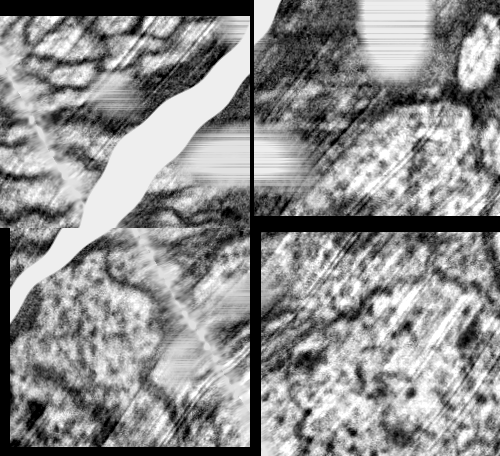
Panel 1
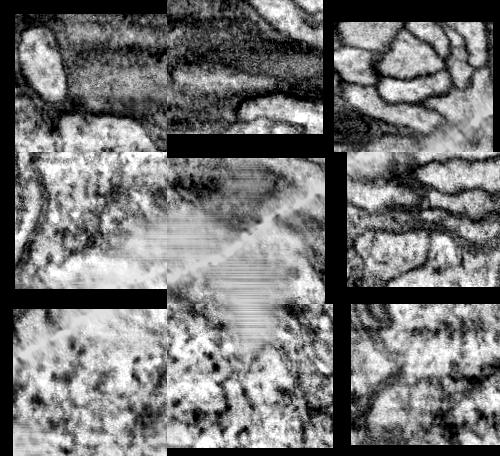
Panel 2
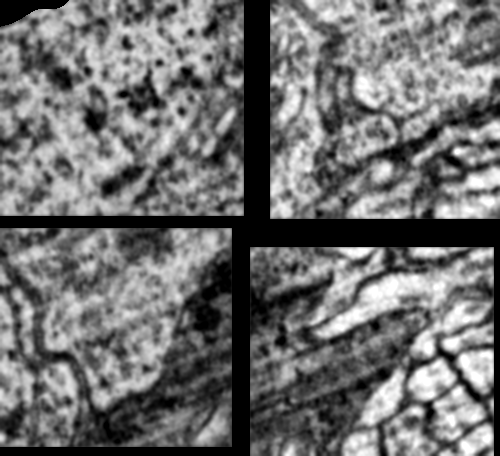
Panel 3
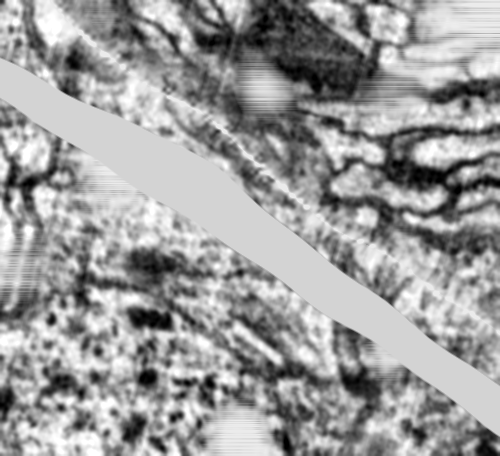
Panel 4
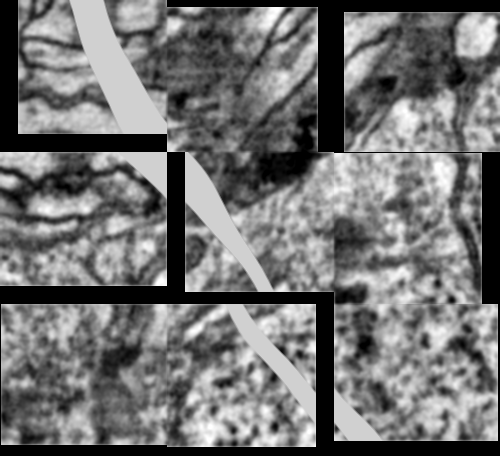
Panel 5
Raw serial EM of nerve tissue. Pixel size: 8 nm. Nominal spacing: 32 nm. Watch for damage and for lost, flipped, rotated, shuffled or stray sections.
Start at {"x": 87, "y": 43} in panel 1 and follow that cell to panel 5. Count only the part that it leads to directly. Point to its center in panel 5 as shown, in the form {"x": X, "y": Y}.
{"x": 57, "y": 24}

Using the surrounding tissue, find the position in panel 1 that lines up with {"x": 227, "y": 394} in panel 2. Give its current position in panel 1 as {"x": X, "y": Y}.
{"x": 298, "y": 422}

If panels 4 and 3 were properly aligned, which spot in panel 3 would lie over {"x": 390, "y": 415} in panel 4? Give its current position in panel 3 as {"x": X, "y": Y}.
{"x": 350, "y": 19}

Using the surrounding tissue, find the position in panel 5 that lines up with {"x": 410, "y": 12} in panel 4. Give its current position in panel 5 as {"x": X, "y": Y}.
{"x": 118, "y": 0}

